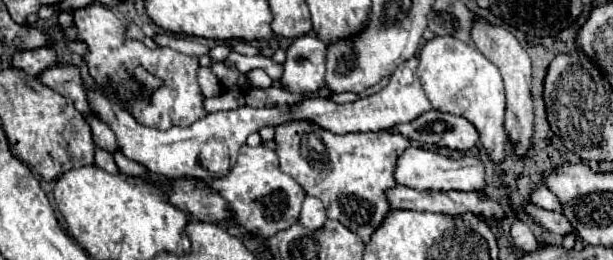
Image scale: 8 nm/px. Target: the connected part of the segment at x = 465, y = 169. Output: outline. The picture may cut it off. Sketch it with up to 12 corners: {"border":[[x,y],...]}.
{"border":[[407,147],[395,181],[417,191],[479,191],[477,157]]}

